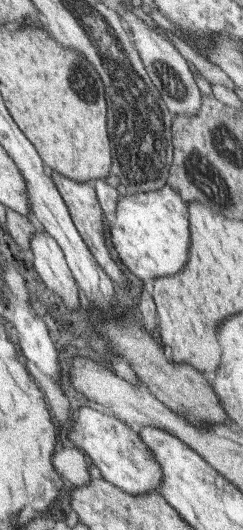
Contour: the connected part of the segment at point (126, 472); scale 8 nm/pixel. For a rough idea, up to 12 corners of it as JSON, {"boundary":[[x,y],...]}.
{"boundary":[[76,411],[68,439],[130,495],[159,487],[162,466],[124,421]]}

